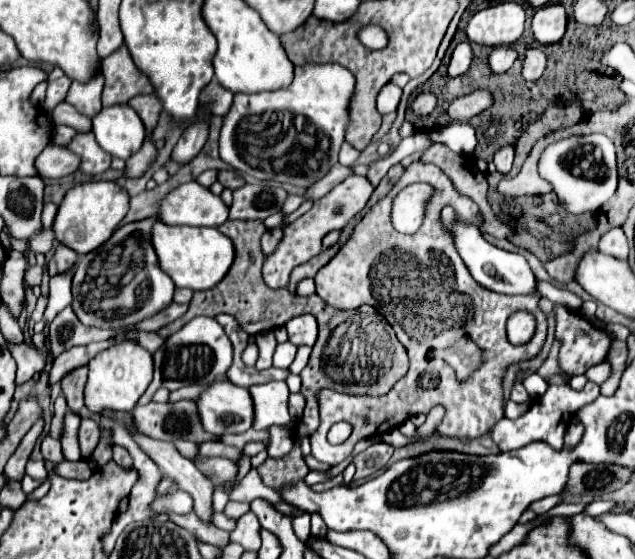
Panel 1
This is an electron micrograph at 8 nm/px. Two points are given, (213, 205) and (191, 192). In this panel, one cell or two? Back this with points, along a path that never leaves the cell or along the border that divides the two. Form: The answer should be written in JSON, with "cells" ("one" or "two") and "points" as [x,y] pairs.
{"cells":"one","points":[[202,197]]}

